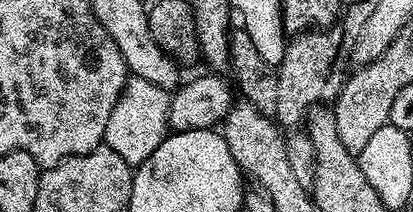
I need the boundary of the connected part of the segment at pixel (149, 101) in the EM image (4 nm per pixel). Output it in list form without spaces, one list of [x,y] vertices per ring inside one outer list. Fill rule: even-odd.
[[[129,76],[122,95],[110,115],[110,123],[106,123],[103,144],[118,155],[122,155],[122,159],[126,159],[128,165],[137,167],[154,154],[158,145],[170,133],[169,111],[169,90],[156,87],[147,79]]]

